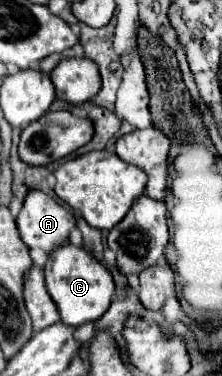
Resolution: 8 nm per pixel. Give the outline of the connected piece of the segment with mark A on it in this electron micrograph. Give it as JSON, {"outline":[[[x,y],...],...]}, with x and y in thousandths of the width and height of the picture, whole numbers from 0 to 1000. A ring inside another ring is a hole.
{"outline":[[[140,505],[77,574],[77,606],[95,638],[131,660],[185,660],[230,676],[266,649],[302,649],[311,622],[338,606],[338,580],[230,521]]]}

